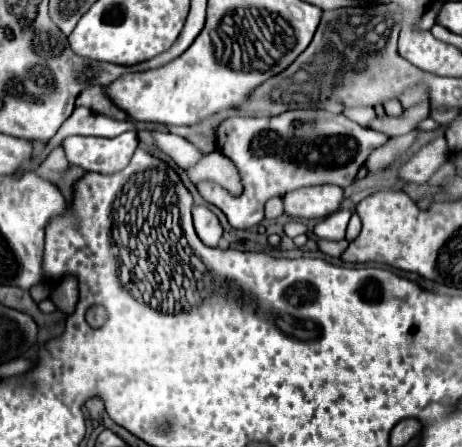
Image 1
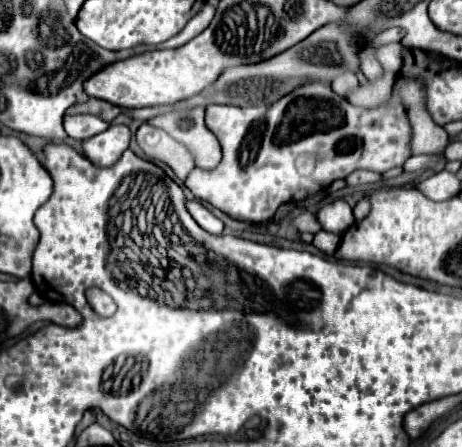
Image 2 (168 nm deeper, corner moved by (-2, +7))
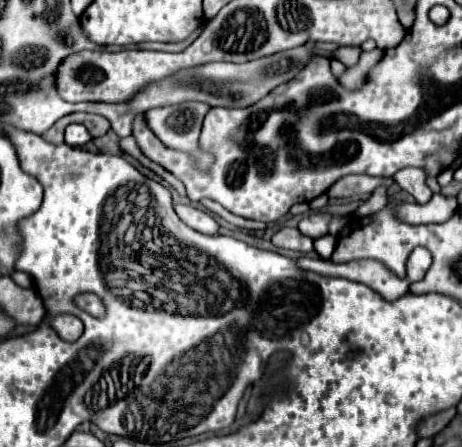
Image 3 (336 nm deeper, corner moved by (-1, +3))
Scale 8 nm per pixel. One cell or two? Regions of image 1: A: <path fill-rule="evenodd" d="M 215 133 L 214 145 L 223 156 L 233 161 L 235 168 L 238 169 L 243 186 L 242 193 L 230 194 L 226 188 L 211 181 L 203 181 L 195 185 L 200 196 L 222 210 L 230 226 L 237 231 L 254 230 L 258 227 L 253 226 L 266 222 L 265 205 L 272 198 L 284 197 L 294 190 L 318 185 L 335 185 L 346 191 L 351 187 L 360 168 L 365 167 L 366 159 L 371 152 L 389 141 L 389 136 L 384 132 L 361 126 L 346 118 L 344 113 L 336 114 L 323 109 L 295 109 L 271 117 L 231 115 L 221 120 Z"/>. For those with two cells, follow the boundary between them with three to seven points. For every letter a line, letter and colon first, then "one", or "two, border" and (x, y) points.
A: one

